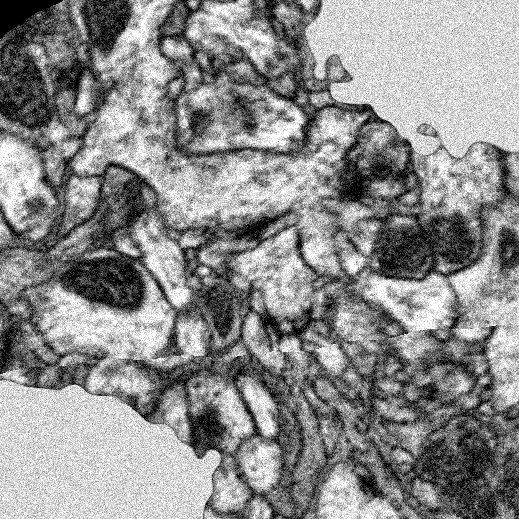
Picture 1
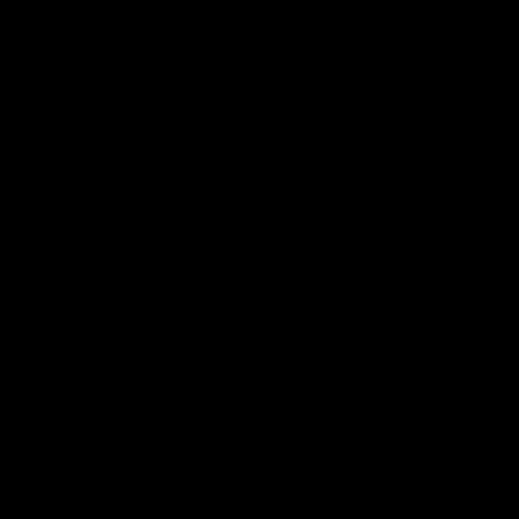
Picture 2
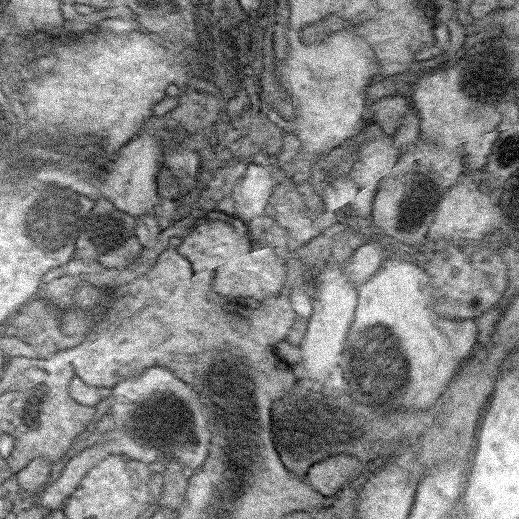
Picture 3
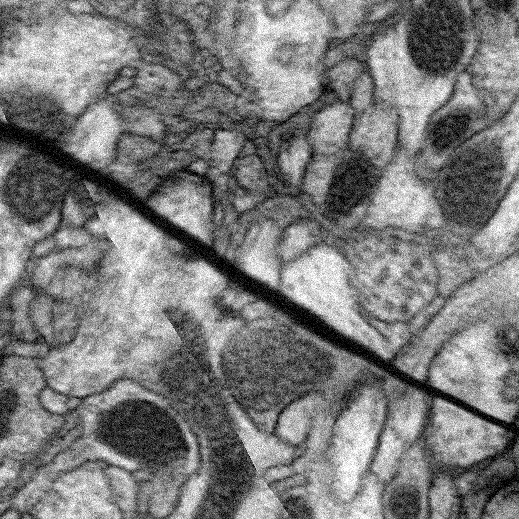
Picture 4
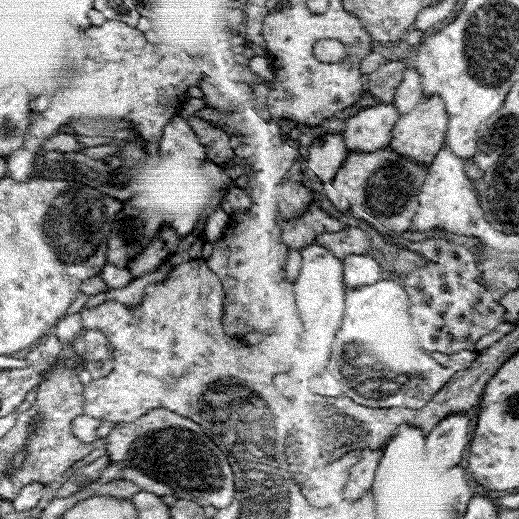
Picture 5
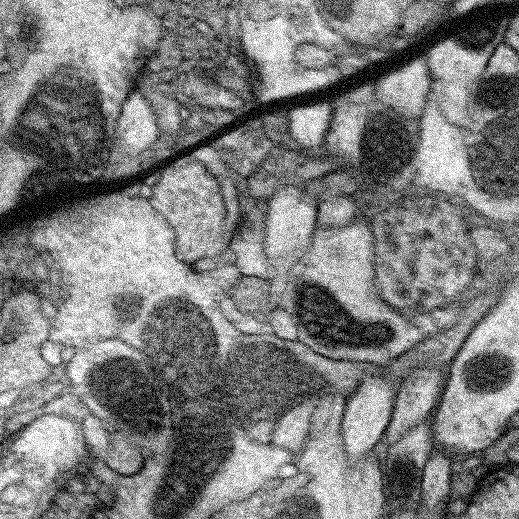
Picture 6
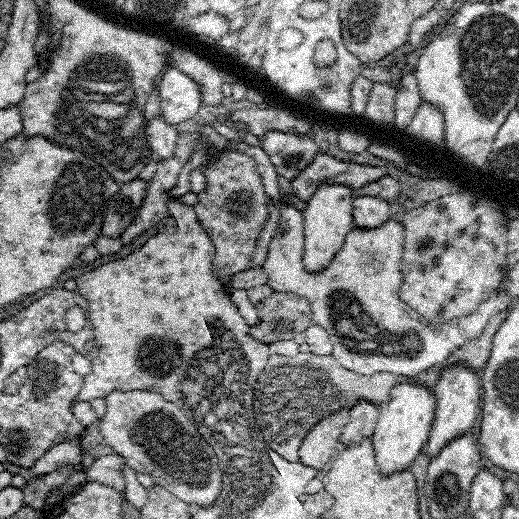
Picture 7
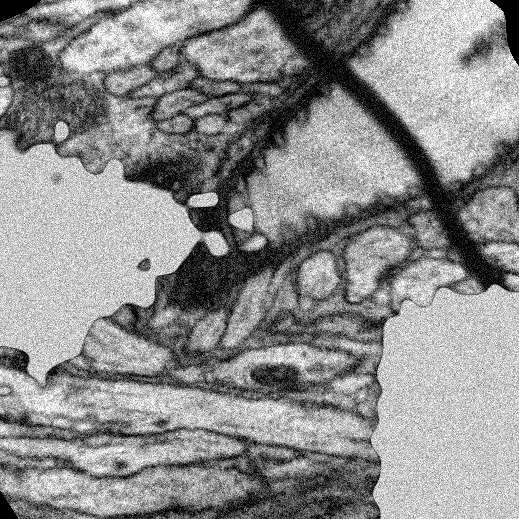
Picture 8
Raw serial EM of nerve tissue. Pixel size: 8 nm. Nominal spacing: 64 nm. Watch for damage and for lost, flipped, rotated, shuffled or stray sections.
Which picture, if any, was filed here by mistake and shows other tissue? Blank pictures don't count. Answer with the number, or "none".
8

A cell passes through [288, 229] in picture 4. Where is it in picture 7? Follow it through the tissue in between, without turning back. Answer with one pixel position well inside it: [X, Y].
[369, 211]

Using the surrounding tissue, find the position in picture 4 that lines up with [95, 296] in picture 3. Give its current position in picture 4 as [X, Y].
[84, 280]

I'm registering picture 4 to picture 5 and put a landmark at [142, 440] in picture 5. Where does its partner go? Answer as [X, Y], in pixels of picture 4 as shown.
[105, 416]

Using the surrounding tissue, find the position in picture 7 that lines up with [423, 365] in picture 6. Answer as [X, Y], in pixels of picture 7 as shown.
[455, 377]

